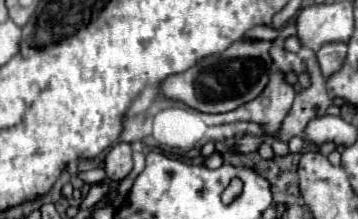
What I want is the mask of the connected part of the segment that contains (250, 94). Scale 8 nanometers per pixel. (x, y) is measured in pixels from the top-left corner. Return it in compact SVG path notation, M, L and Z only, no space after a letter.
M237 41L223 53L201 59L191 69L171 75L161 83L161 95L185 103L201 113L227 113L253 101L269 81L269 69L273 65L269 57L271 43L267 41Z

